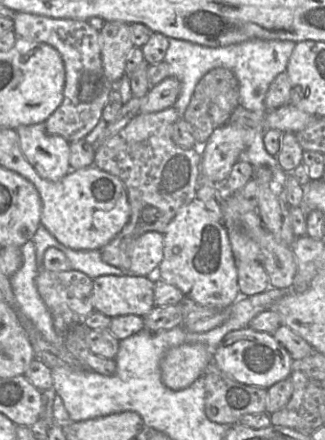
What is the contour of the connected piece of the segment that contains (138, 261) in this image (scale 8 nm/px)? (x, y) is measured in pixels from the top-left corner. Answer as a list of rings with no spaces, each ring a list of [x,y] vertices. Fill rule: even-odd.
[[[149,231],[134,240],[128,273],[135,276],[154,277],[164,255],[164,236]]]

